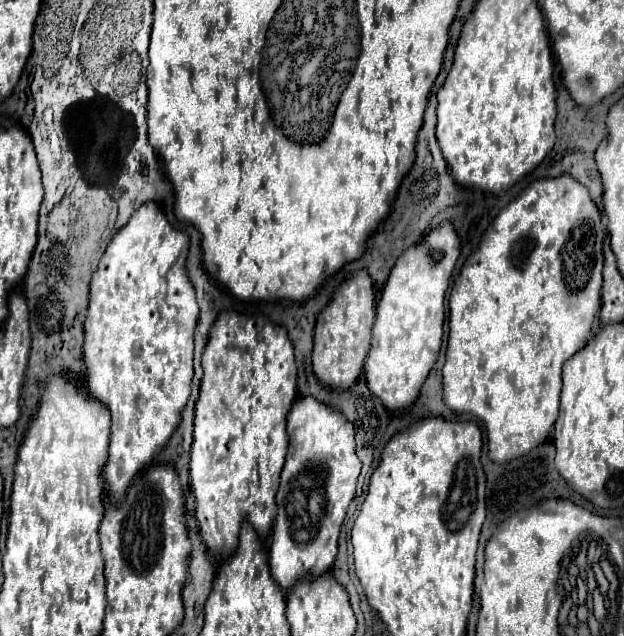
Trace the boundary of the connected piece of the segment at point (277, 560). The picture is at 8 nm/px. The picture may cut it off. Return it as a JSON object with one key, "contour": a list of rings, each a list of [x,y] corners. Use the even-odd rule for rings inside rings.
{"contour":[[[299,397],[293,403],[291,411],[287,413],[287,435],[289,435],[289,451],[277,491],[277,517],[271,529],[271,547],[269,547],[271,577],[283,589],[295,585],[295,581],[299,581],[305,573],[317,577],[321,573],[331,571],[331,565],[337,555],[339,529],[347,515],[349,503],[355,497],[357,477],[361,471],[361,461],[355,453],[355,427],[347,421],[347,417],[341,411],[331,409],[329,405],[317,401],[315,397]]]}

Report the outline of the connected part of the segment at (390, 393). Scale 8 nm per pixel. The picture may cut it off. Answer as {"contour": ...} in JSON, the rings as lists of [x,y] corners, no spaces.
{"contour":[[[443,221],[417,245],[407,249],[389,273],[377,303],[371,349],[363,371],[371,393],[375,393],[391,411],[405,409],[415,401],[423,381],[437,361],[443,339],[445,291],[459,255],[461,239],[451,221]]]}

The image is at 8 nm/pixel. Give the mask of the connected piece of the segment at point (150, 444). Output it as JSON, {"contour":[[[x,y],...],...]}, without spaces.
{"contour":[[[143,203],[127,225],[111,239],[91,279],[91,301],[85,319],[83,359],[87,365],[87,387],[111,411],[109,459],[103,471],[107,495],[115,501],[125,497],[125,487],[147,467],[175,431],[181,409],[189,399],[193,377],[193,331],[199,317],[195,289],[187,273],[189,237],[179,235],[157,203]]]}

